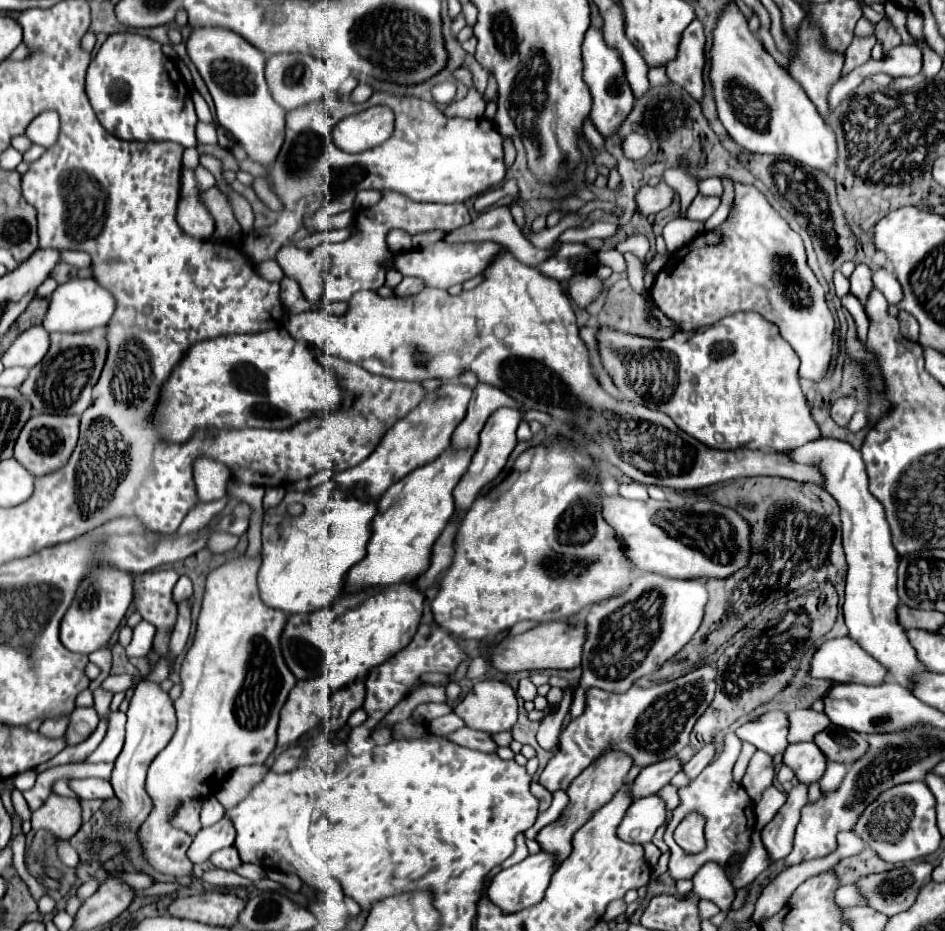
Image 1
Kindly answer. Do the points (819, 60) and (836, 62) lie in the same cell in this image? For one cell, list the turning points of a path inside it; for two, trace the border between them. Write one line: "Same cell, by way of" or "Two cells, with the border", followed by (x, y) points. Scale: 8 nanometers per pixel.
Same cell, by way of (836, 59)

